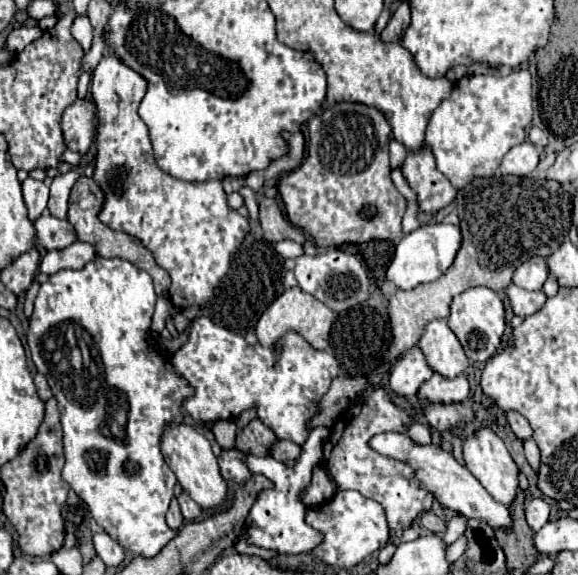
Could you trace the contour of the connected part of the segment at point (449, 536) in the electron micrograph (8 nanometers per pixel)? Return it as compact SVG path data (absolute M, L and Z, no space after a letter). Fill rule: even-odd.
M463 515L453 517L453 519L449 521L449 525L447 525L447 531L443 533L445 545L451 545L453 541L457 541L457 539L465 533L465 525L467 525L467 519L465 519Z

